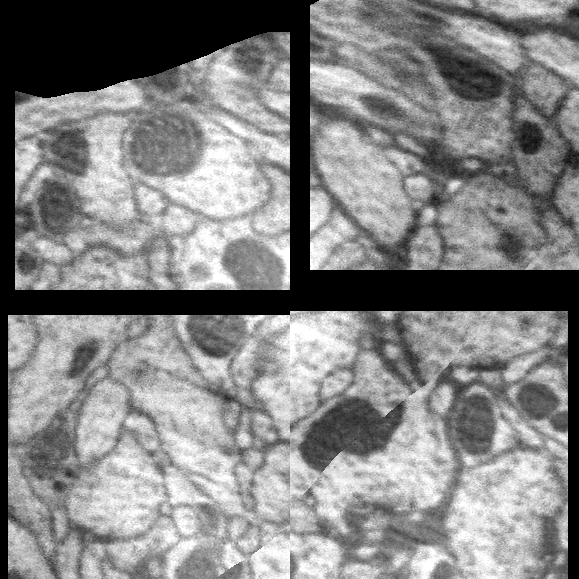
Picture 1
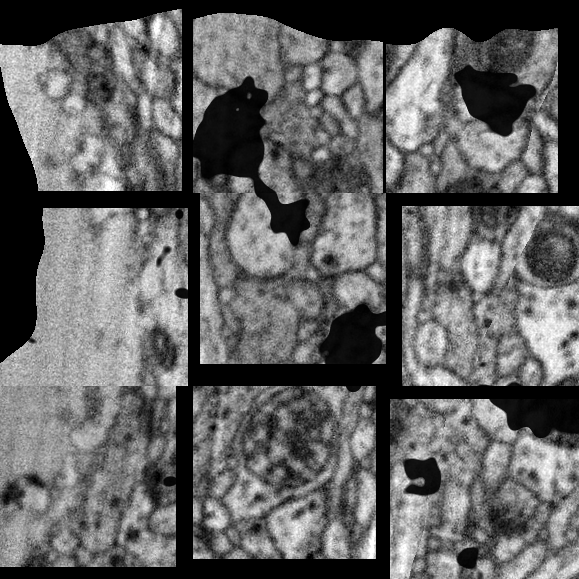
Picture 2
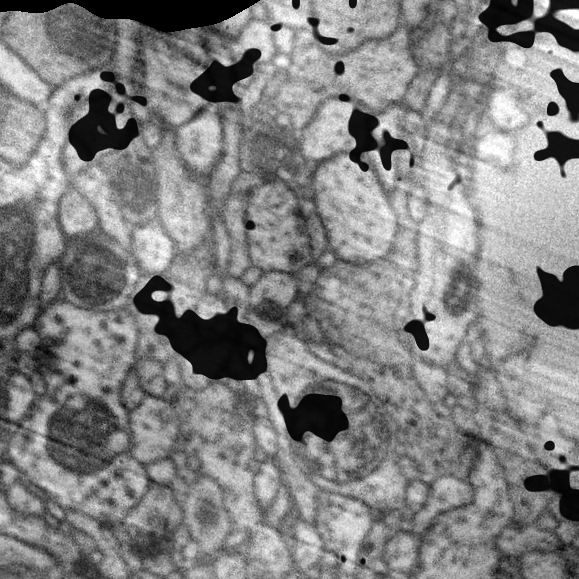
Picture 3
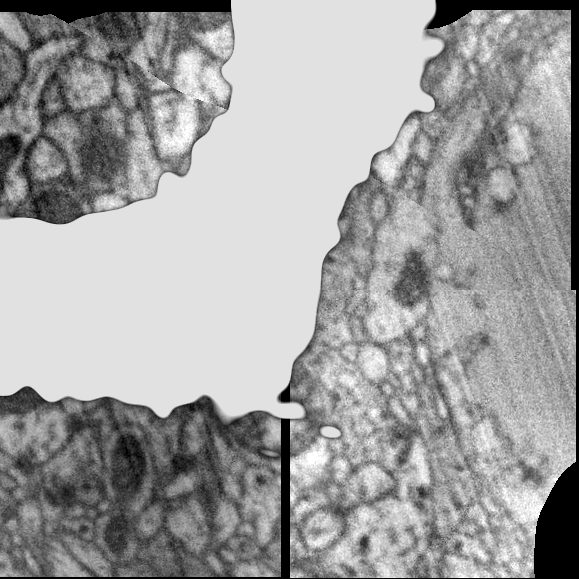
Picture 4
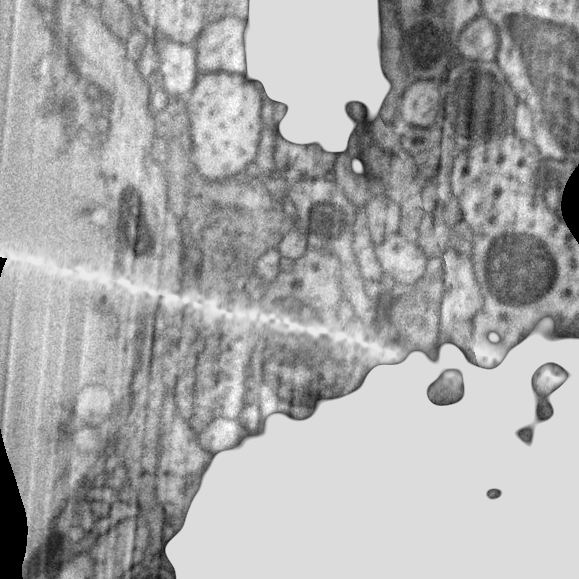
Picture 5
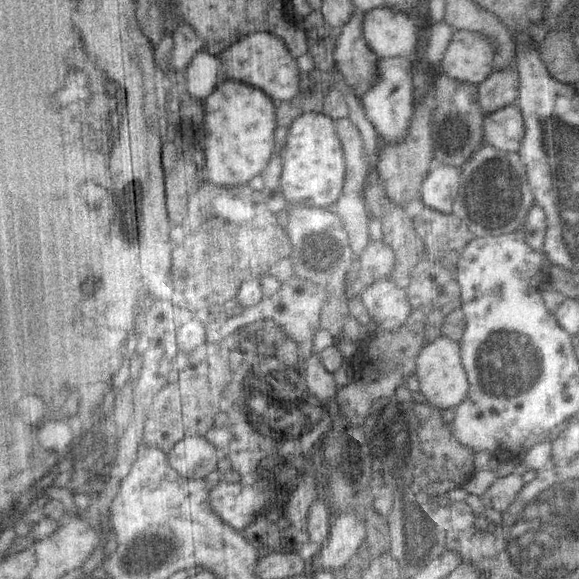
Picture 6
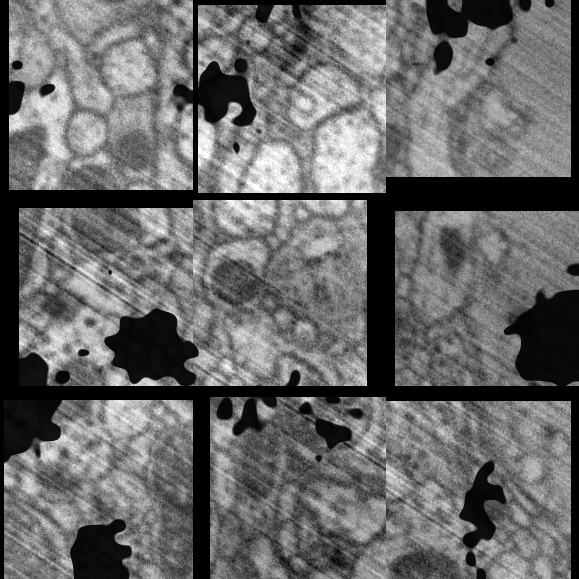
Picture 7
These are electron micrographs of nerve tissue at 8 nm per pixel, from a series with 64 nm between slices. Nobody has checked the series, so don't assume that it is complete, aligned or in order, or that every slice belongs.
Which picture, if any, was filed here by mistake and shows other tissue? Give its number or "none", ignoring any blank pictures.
1

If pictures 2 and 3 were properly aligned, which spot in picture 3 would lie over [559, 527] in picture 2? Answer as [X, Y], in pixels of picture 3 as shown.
[104, 549]

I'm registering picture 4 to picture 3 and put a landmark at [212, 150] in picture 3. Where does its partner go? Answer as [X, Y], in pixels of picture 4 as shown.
[187, 122]

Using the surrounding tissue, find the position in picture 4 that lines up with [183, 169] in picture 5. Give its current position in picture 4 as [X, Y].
[357, 232]

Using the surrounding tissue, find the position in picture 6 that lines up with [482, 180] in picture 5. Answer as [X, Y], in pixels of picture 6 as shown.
[488, 272]

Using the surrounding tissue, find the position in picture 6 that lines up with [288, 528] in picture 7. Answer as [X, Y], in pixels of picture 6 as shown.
[316, 515]

